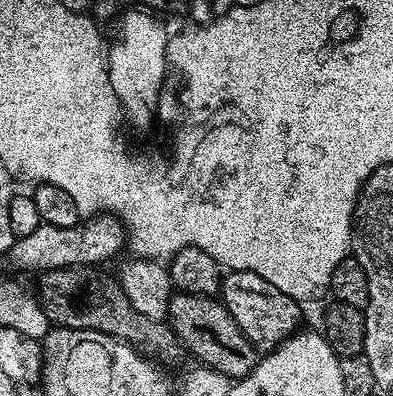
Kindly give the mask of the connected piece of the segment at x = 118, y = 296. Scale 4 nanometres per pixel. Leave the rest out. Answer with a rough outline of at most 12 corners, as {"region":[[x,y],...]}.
{"region":[[95,267],[38,274],[52,326],[101,331],[156,362],[185,357]]}

